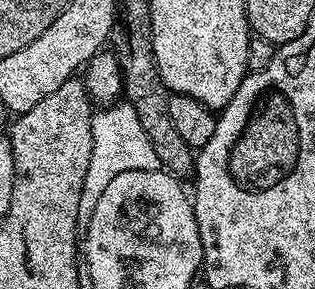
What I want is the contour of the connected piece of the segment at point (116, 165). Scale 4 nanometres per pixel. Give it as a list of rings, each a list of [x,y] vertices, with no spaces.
[[[124,101],[98,108],[92,117],[92,151],[88,163],[86,178],[83,181],[83,191],[79,197],[78,226],[84,227],[91,223],[91,214],[99,203],[100,196],[108,184],[116,176],[125,171],[151,171],[161,169],[159,157],[147,137],[146,131],[140,126],[135,109]]]

